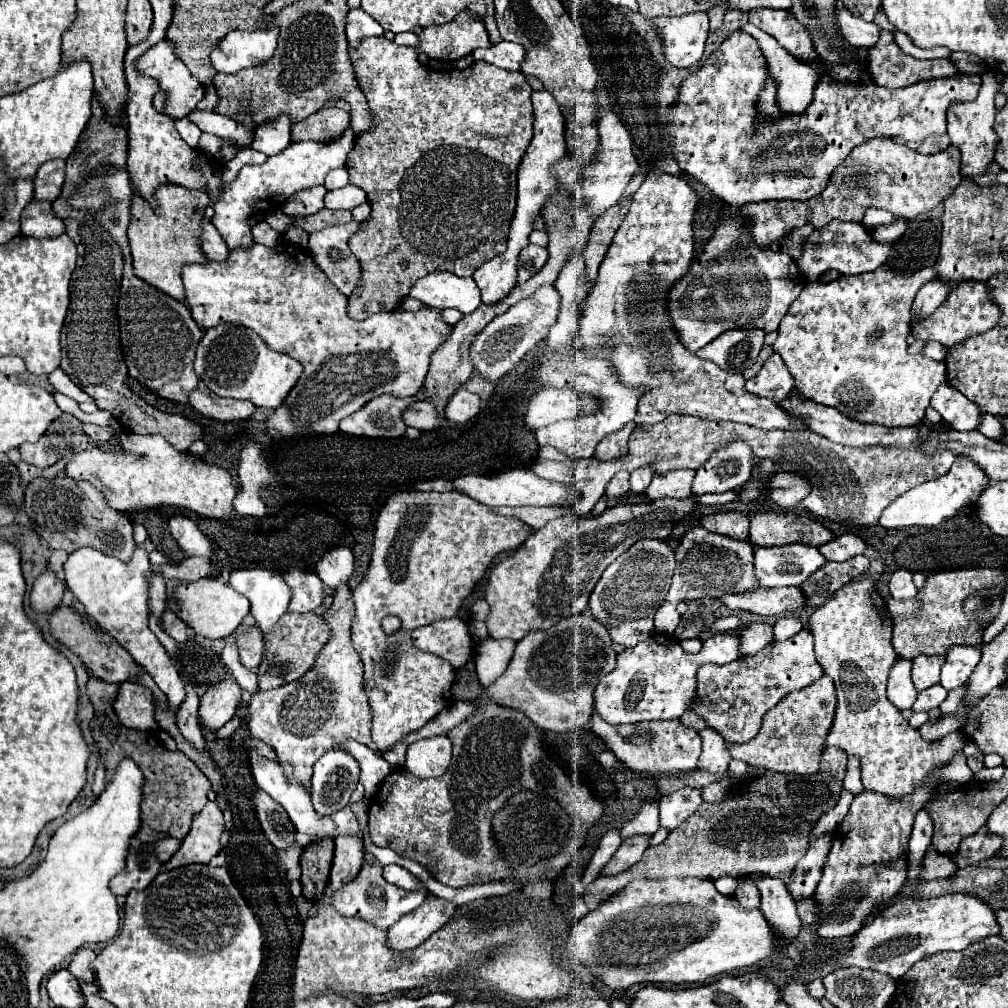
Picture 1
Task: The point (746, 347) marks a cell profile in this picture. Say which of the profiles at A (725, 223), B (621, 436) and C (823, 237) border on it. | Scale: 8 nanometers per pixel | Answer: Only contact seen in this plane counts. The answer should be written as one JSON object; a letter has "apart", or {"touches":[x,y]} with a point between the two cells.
{"A":{"touches":[727,331]},"B":"apart","C":"apart"}

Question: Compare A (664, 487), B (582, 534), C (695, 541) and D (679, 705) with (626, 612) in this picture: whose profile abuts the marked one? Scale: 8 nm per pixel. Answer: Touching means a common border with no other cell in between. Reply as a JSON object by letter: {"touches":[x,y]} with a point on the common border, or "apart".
{"A":"apart","B":{"touches":[616,558]},"C":{"touches":[666,593]},"D":{"touches":[637,644]}}

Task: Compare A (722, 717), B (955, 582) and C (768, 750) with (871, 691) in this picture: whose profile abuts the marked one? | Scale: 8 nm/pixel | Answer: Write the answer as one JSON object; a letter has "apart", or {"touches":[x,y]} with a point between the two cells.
{"A":{"touches":[814,651]},"B":{"touches":[891,639]},"C":{"touches":[836,706]}}

